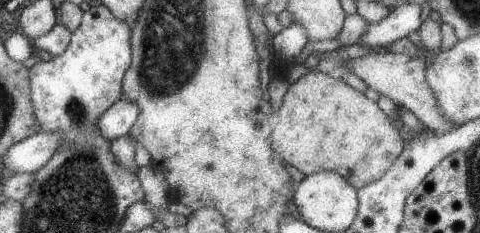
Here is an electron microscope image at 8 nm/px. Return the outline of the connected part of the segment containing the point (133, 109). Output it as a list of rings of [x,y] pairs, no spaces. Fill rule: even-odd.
[[[122,96],[113,106],[99,117],[97,130],[111,141],[130,132],[139,114],[139,106]]]

